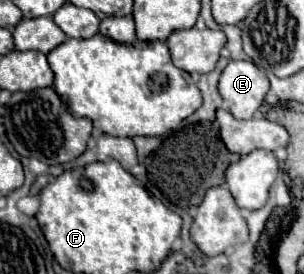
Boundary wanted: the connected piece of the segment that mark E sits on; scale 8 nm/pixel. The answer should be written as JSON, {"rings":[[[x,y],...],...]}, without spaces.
{"rings":[[[229,61],[217,87],[233,117],[251,119],[269,91],[269,79],[251,61]]]}

